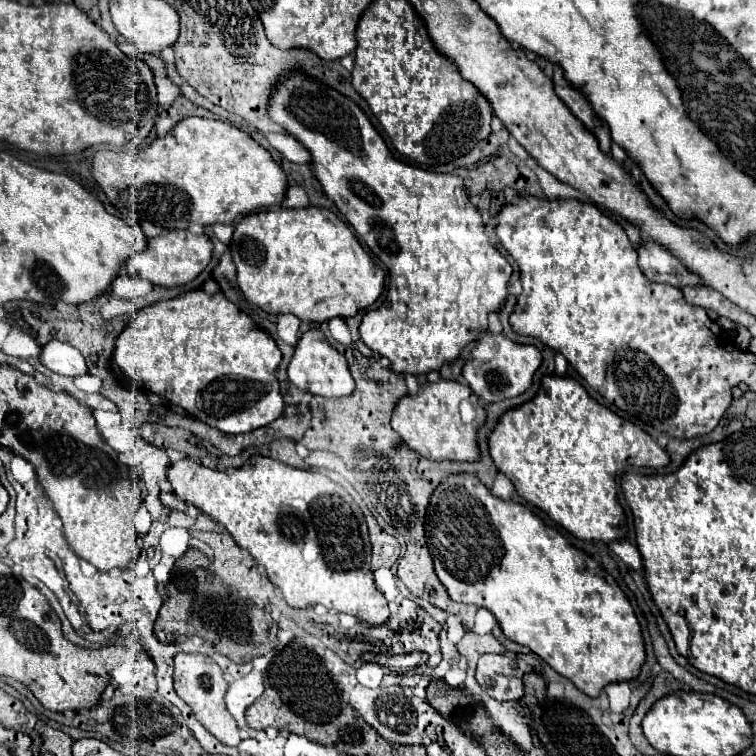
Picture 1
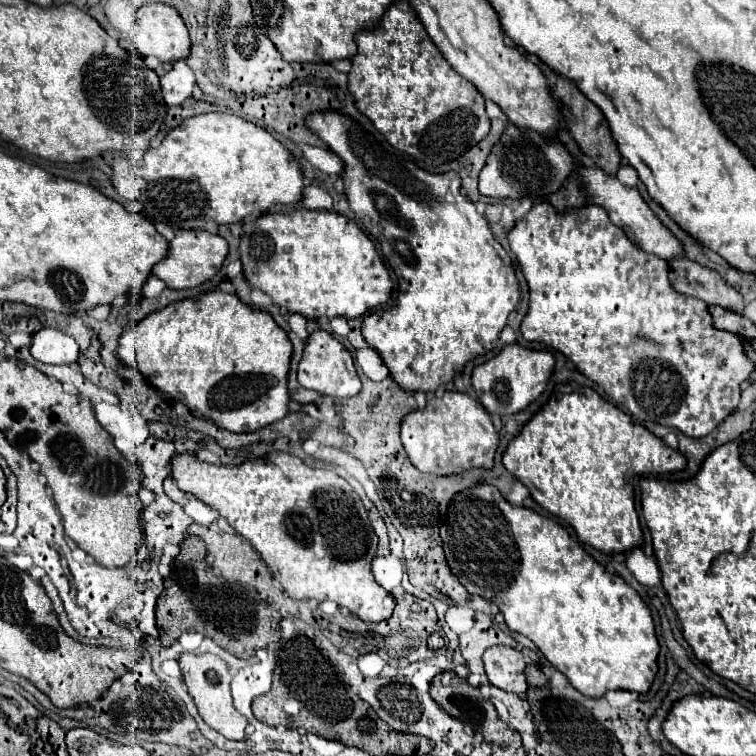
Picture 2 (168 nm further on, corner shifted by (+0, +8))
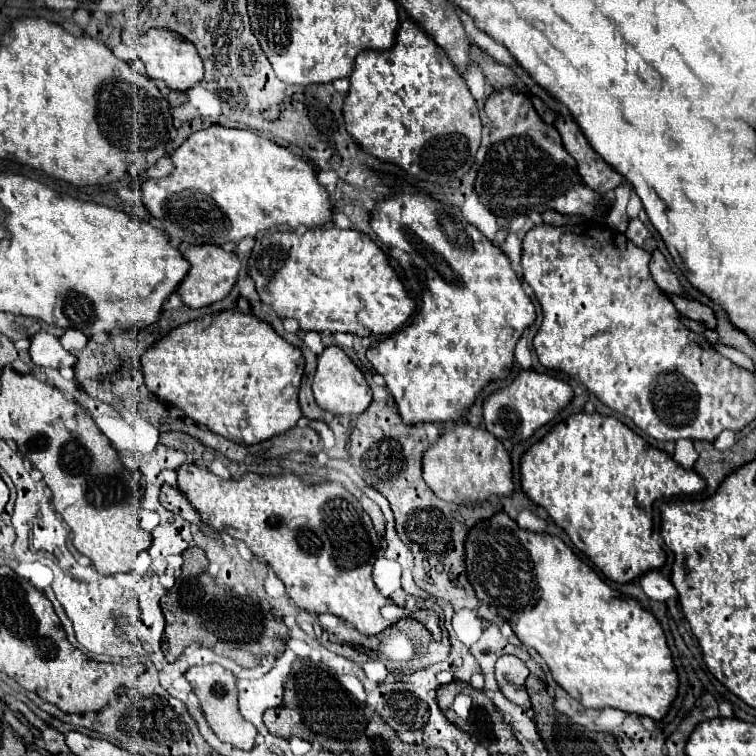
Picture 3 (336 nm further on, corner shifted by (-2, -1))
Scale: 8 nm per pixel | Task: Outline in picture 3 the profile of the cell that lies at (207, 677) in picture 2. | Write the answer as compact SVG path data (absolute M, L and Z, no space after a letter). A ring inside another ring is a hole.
M203 665L203 667L191 667L187 673L185 673L185 679L191 683L195 695L199 697L199 703L201 703L201 709L203 709L203 715L207 719L207 725L213 729L213 733L225 741L225 743L231 743L239 749L245 749L249 751L255 743L255 735L257 735L257 729L245 721L237 709L237 687L235 687L235 677L233 673L229 673L227 669L223 669L221 665Z

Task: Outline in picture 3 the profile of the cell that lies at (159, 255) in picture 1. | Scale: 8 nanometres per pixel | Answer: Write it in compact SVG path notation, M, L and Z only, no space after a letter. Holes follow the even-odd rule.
M191 245L185 251L185 259L189 261L191 269L185 279L179 283L177 293L187 307L205 307L215 301L221 301L233 287L239 275L239 259L235 253L227 253L223 247L217 245Z

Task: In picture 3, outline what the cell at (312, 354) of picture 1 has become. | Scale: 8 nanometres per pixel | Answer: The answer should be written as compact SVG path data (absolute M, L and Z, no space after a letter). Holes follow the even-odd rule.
M335 345L325 347L325 351L317 357L317 371L313 375L311 389L313 389L317 405L335 415L357 415L357 413L363 413L371 403L371 389L369 389L363 373L343 353L343 349L335 347Z

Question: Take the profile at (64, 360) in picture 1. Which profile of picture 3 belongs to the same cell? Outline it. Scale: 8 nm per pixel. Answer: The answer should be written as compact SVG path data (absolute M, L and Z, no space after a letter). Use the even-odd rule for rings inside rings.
M37 333L31 337L29 355L31 361L39 367L61 369L61 367L73 367L77 363L77 357L67 349L63 349L59 339L49 333Z

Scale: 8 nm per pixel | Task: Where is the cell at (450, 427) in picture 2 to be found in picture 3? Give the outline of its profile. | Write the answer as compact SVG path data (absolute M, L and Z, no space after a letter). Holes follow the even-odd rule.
M455 423L451 429L443 429L439 439L429 445L421 459L423 465L423 481L431 487L431 491L451 503L463 505L463 501L481 501L491 495L511 495L513 481L511 481L511 461L509 453L497 437L493 437L483 427L473 427L471 423Z

